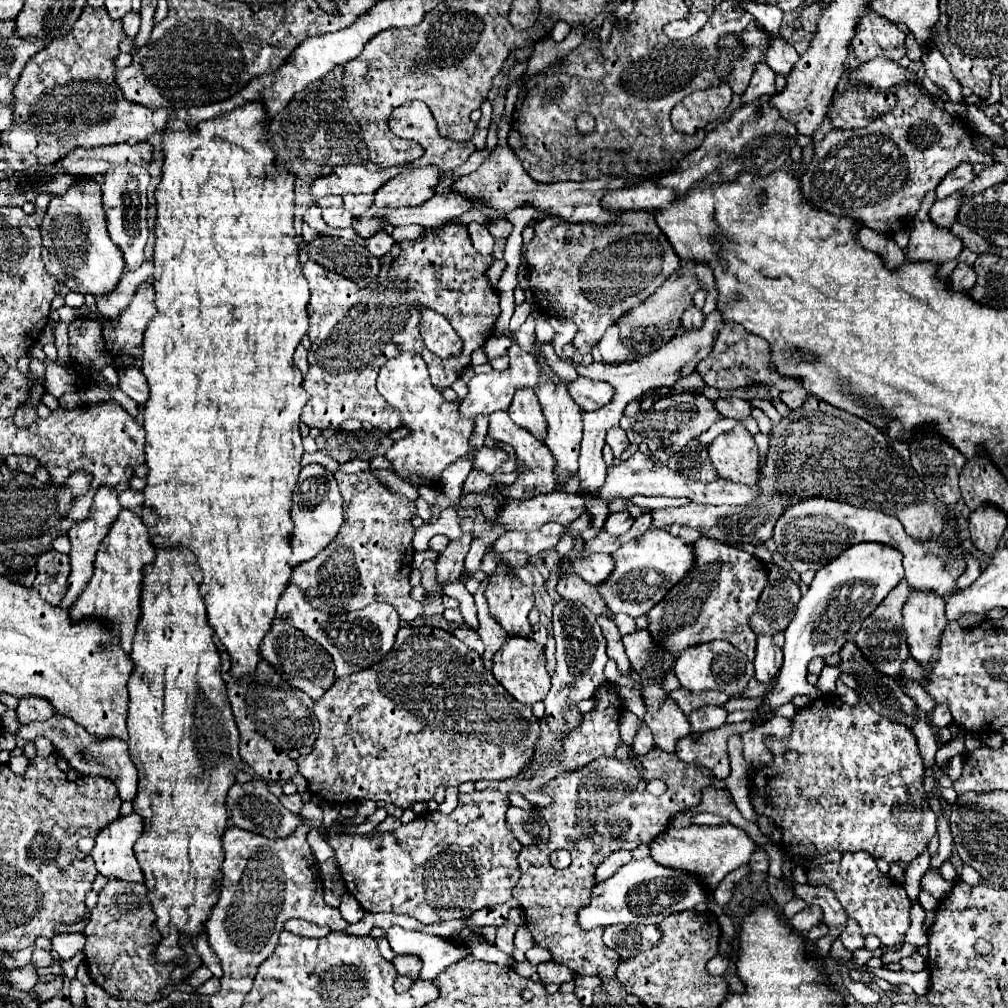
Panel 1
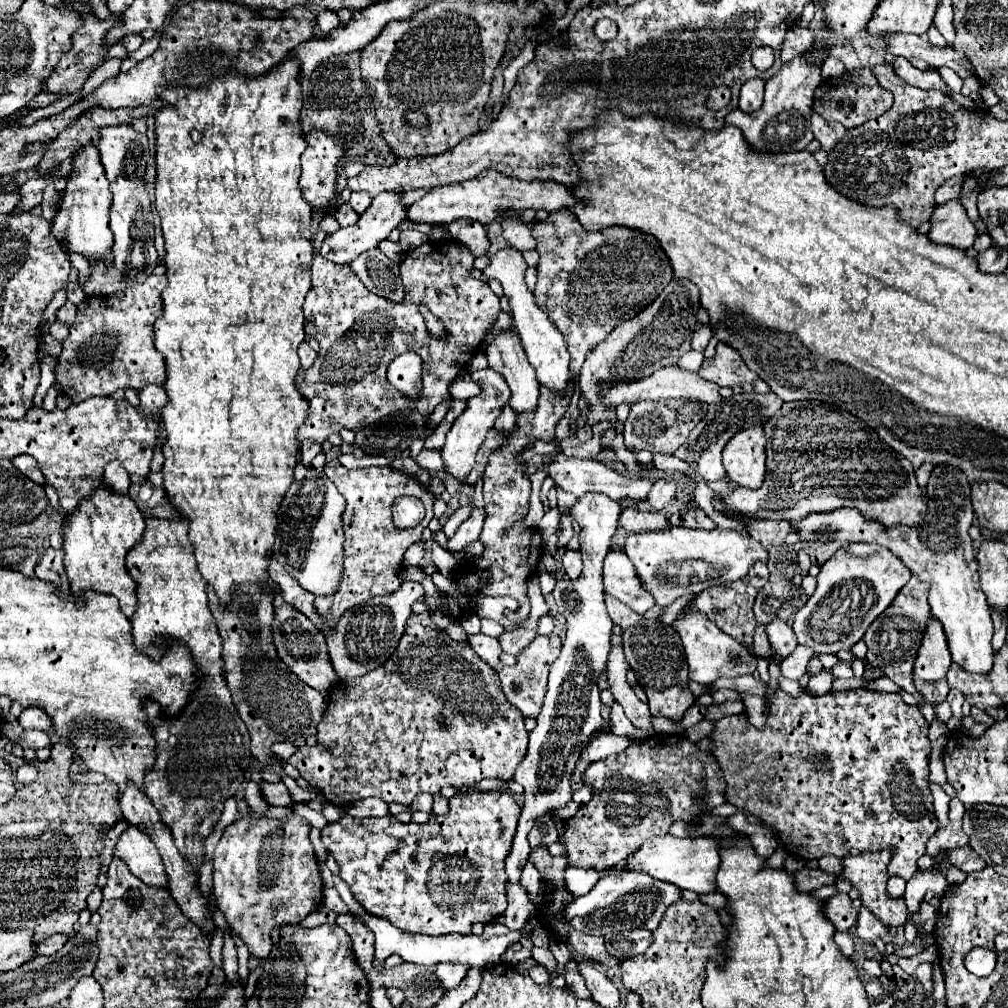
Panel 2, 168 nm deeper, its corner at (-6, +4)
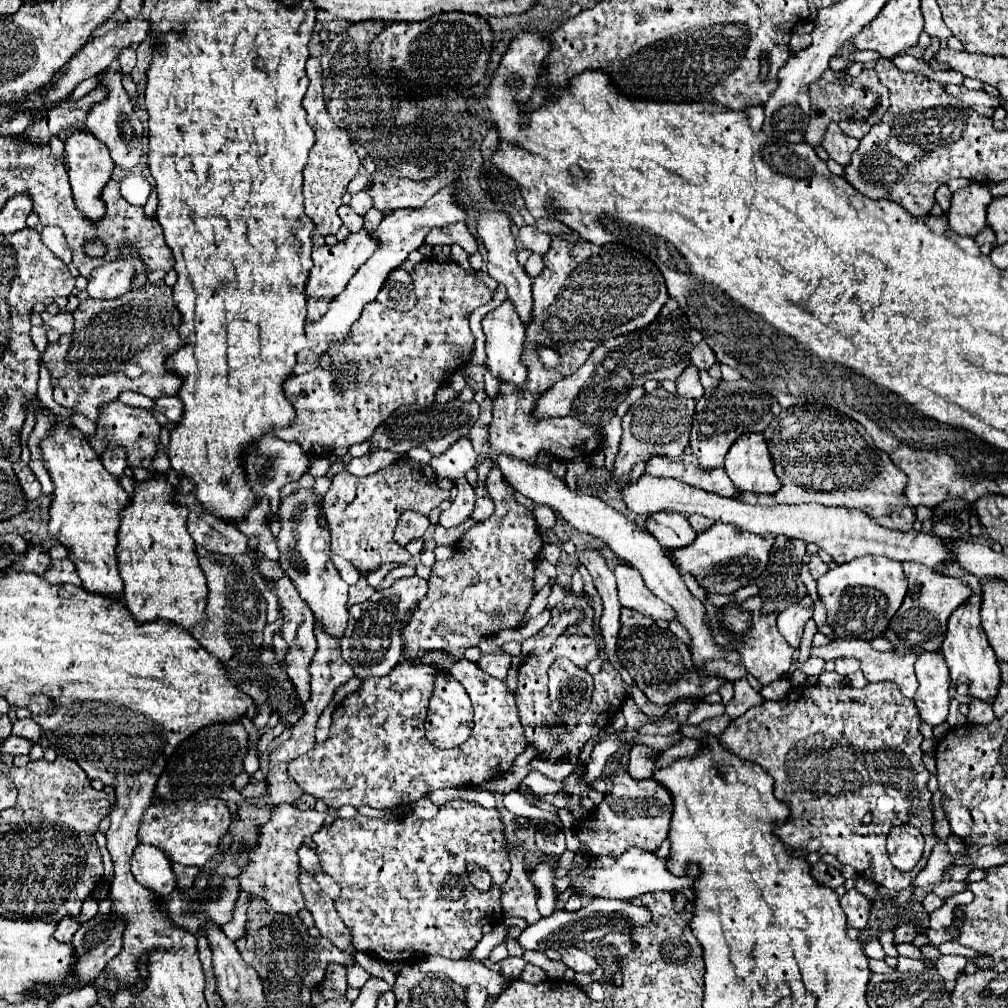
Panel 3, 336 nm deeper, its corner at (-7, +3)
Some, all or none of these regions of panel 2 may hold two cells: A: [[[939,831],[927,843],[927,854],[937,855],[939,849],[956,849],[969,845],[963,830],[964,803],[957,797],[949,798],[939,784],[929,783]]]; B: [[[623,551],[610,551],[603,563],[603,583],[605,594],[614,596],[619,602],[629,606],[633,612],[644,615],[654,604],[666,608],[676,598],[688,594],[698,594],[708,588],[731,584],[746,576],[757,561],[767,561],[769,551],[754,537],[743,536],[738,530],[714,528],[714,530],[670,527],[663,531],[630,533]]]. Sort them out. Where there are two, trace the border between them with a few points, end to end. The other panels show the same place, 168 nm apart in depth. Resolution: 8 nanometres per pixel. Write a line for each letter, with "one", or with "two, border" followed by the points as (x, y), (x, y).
A: two, border (951, 798), (948, 803), (947, 823), (939, 829)
B: two, border (622, 551), (637, 571), (642, 585), (656, 602)

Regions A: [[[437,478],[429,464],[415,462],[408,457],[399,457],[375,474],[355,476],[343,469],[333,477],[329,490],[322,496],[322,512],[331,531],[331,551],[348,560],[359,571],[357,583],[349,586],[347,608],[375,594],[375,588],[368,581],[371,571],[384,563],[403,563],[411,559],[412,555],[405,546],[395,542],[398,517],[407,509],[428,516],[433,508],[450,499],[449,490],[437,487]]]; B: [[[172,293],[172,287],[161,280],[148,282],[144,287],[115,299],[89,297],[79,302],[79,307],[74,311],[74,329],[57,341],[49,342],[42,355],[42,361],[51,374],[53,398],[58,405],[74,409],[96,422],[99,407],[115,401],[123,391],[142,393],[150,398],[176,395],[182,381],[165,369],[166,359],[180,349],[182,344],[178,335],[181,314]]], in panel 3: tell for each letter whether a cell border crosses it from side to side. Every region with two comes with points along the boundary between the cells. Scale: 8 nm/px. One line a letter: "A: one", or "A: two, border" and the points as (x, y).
A: one
B: one

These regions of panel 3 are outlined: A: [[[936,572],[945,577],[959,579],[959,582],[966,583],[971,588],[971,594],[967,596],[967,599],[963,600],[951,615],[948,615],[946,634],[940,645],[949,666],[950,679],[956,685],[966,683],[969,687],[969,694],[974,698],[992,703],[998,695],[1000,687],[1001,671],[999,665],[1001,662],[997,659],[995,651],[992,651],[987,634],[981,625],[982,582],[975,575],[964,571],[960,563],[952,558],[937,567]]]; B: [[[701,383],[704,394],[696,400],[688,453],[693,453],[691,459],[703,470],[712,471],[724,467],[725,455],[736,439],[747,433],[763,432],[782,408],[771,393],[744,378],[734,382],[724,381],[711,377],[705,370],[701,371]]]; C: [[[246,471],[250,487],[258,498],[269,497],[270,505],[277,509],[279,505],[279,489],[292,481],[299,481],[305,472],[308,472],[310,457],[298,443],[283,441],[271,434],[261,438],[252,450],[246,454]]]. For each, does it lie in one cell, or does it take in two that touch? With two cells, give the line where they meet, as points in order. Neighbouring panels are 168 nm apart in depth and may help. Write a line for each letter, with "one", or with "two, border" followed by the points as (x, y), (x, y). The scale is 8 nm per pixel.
A: one
B: one
C: one

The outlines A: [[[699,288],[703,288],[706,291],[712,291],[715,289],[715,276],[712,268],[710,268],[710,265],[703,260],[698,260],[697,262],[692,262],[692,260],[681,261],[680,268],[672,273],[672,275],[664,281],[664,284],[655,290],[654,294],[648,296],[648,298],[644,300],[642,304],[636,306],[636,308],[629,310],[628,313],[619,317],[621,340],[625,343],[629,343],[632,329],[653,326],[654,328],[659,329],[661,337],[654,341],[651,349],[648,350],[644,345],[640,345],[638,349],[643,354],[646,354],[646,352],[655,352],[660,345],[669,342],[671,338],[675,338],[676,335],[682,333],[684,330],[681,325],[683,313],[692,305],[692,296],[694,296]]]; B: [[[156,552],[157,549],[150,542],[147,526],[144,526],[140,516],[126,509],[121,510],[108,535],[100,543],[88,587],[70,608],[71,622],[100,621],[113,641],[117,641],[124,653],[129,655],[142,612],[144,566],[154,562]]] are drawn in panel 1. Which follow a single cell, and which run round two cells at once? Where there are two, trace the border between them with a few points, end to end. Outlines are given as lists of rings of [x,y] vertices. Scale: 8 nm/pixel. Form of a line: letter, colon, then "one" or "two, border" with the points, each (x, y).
A: one
B: one

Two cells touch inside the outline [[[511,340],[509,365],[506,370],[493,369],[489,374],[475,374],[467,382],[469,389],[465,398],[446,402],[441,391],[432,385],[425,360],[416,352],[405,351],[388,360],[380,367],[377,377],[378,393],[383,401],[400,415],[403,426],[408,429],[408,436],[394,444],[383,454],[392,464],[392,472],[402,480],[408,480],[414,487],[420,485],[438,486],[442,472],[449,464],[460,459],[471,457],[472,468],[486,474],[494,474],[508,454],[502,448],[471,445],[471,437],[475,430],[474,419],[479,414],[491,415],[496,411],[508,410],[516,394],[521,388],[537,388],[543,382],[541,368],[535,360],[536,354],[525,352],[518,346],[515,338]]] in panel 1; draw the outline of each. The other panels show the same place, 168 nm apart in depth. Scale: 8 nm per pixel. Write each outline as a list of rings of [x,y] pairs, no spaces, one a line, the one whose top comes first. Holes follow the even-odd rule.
[[[515,338],[511,340],[511,347],[509,350],[509,365],[506,370],[493,369],[489,374],[475,374],[474,377],[467,382],[469,389],[465,398],[460,400],[460,413],[463,417],[475,419],[479,414],[491,415],[496,411],[508,410],[513,400],[513,394],[516,394],[521,388],[537,388],[543,382],[541,375],[541,368],[538,361],[535,360],[536,354],[525,352],[518,346]]]
[[[405,351],[388,360],[380,367],[377,377],[378,393],[383,401],[400,415],[408,436],[394,444],[383,454],[392,464],[392,472],[402,480],[408,480],[414,487],[420,485],[438,486],[442,472],[449,464],[471,457],[472,468],[486,474],[494,474],[508,454],[502,448],[471,445],[475,430],[474,419],[463,417],[460,413],[460,400],[446,402],[441,391],[432,385],[425,360],[416,352]]]

